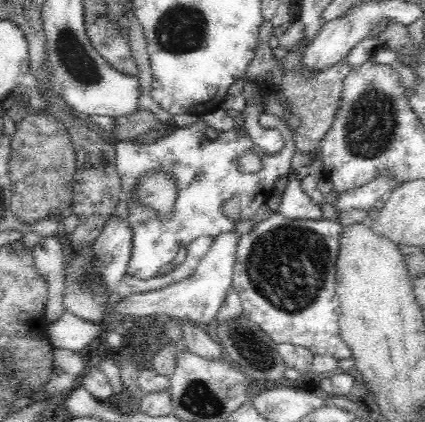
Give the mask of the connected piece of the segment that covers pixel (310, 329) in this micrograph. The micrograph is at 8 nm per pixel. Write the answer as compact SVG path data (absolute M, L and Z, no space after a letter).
M273 211L268 218L255 224L253 229L246 234L239 236L239 241L236 245L236 263L234 265L232 285L239 293L240 302L243 308L243 315L253 323L257 324L265 335L269 336L276 344L287 343L296 346L307 348L314 356L328 355L340 359L351 359L352 353L350 347L342 340L339 329L339 310L340 299L337 293L337 269L336 260L338 259L341 231L343 231L344 224L341 221L331 221L330 219L289 219L283 215Z

